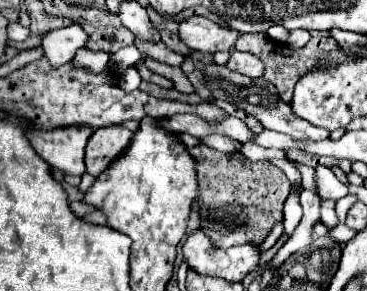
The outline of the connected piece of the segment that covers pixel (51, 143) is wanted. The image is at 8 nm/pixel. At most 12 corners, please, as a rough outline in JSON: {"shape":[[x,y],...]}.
{"shape":[[32,130],[34,150],[64,174],[82,176],[92,130]]}

